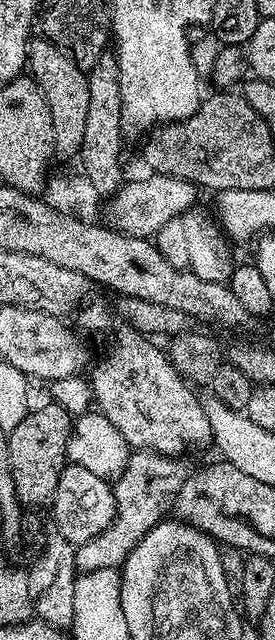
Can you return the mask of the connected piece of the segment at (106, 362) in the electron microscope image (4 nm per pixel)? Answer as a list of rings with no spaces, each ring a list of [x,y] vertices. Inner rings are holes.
[[[130,325],[123,328],[115,335],[115,348],[111,355],[107,355],[95,368],[89,371],[91,393],[97,410],[117,428],[117,433],[125,437],[128,447],[144,451],[156,451],[162,455],[182,456],[183,451],[190,447],[199,447],[202,443],[212,442],[209,417],[205,417],[200,396],[195,396],[192,384],[180,375],[179,370],[171,364],[168,352],[159,347],[154,347],[150,338],[144,337]]]

